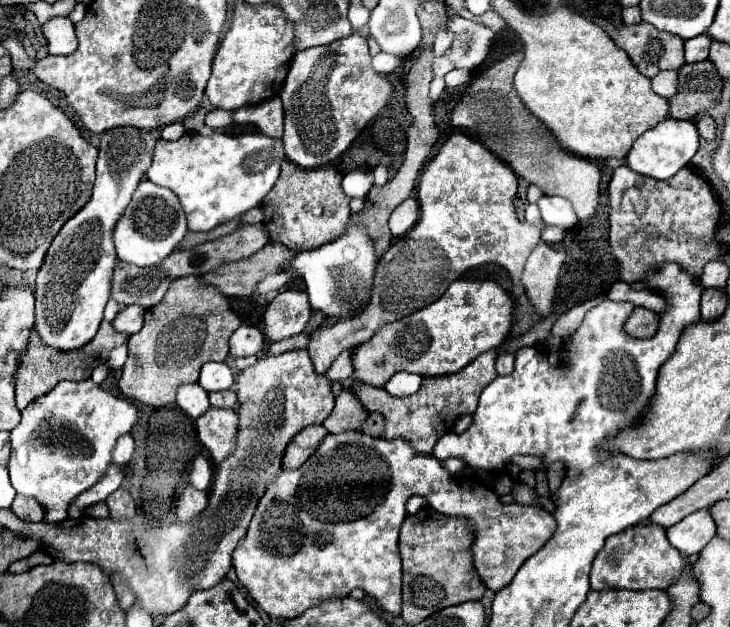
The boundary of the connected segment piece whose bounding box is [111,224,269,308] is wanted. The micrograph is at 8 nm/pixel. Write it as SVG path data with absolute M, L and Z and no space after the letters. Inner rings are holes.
M251 224L251 226L243 226L241 230L237 230L229 236L223 236L219 240L199 244L191 250L175 250L157 266L139 268L139 266L133 266L133 264L127 264L127 262L117 262L117 266L113 270L113 278L111 278L111 298L115 302L119 302L121 308L125 308L129 304L151 308L151 306L155 306L163 300L171 280L181 278L181 276L191 276L191 274L203 276L203 274L215 270L217 266L221 266L225 262L241 260L241 258L247 258L247 256L259 252L267 242L269 242L269 236L267 236L265 226L263 224Z

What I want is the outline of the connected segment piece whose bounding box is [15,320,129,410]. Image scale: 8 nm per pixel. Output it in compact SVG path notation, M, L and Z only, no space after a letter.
M103 320L97 336L85 344L83 348L79 350L71 350L71 352L59 352L59 350L53 350L49 346L45 346L41 342L41 338L37 336L37 332L31 332L31 338L29 338L29 346L27 346L27 352L23 354L23 362L21 362L21 368L15 376L17 380L17 408L23 410L27 404L31 404L35 398L47 394L51 388L55 388L55 384L63 382L63 380L73 380L73 382L79 382L79 380L87 380L91 378L91 372L93 368L97 368L99 364L105 362L107 354L125 344L127 342L127 334L121 334L113 328L111 322Z

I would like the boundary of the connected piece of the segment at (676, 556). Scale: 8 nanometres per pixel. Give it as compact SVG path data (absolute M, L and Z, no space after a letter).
M637 524L615 536L609 536L603 550L595 556L591 568L591 588L627 588L627 590L667 590L683 570L683 556L671 548L665 528L657 524Z

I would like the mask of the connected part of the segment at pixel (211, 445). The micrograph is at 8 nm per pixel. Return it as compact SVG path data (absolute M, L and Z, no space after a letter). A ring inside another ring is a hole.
M209 408L207 414L197 418L197 432L201 444L211 452L213 460L221 464L235 448L235 418L233 410Z

